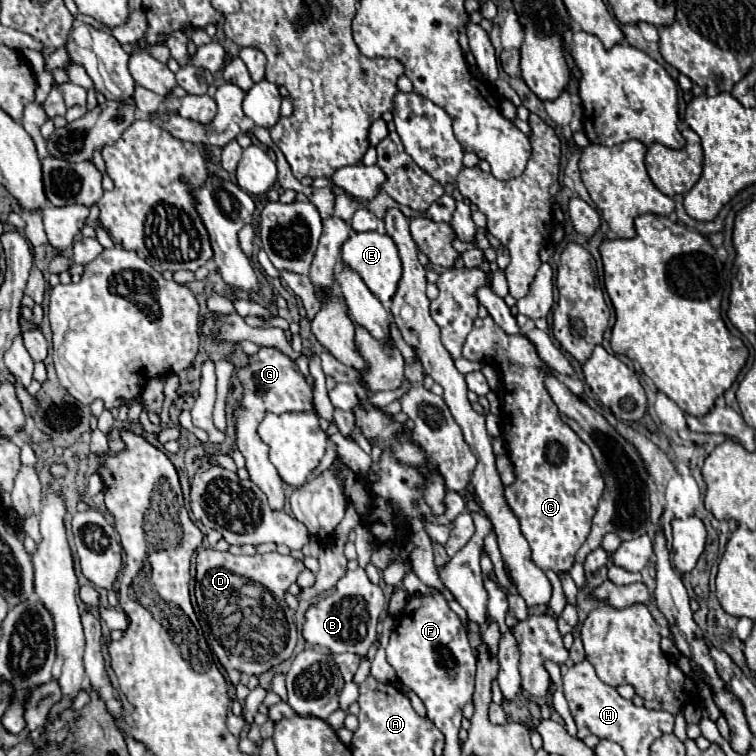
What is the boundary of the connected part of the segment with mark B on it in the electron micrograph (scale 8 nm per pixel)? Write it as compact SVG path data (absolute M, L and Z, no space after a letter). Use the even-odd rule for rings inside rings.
M357 567L355 571L347 571L343 579L337 581L333 597L323 597L321 601L309 605L305 611L305 623L303 623L303 639L311 645L327 647L333 653L355 653L359 657L367 655L367 649L377 637L377 621L381 611L385 609L387 601L379 585L373 585L365 569Z

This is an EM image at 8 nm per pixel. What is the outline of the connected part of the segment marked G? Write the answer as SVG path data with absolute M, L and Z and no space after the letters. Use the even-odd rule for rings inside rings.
M261 347L255 355L251 355L247 359L247 367L237 369L237 375L239 375L239 381L243 385L243 399L241 399L239 411L235 411L235 441L237 441L237 447L247 461L247 471L251 475L251 481L267 495L271 509L281 511L285 505L283 481L267 457L269 447L259 439L257 425L267 411L273 411L273 413L315 411L313 391L305 383L305 379L295 371L293 361L289 357L285 357L281 351L277 351L275 347Z

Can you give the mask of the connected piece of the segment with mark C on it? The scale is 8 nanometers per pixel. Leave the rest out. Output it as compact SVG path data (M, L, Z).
M491 317L475 319L463 345L463 357L489 363L501 379L501 435L515 469L515 481L505 487L505 499L519 519L521 533L529 541L531 561L547 571L567 573L575 563L575 553L585 543L599 495L603 475L591 449L559 419L553 399L543 381L547 365L537 355L533 343L521 335L507 335Z

